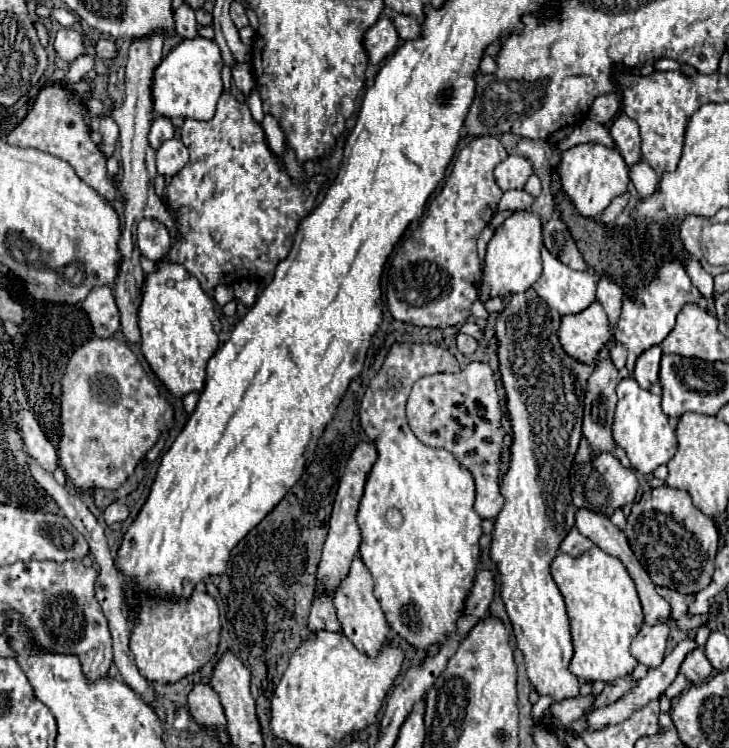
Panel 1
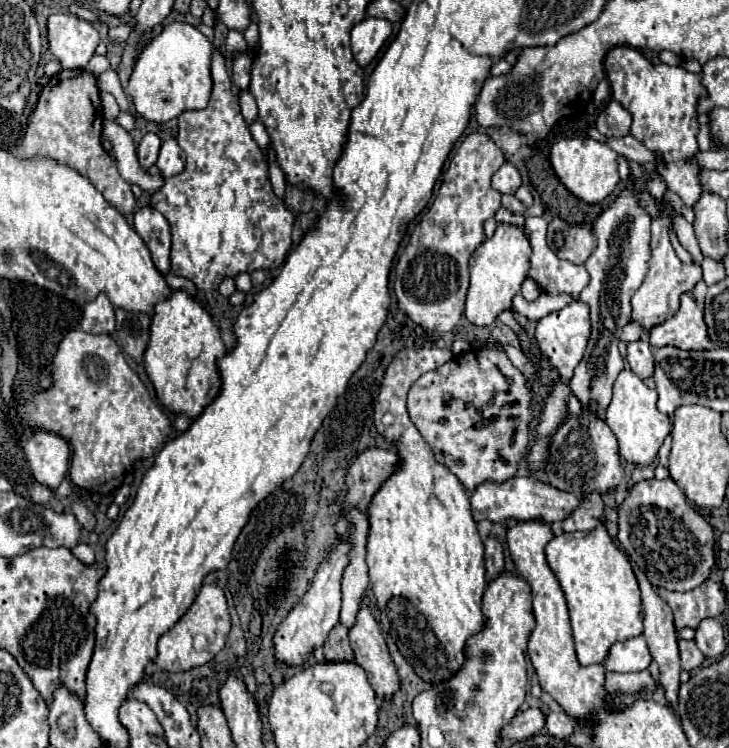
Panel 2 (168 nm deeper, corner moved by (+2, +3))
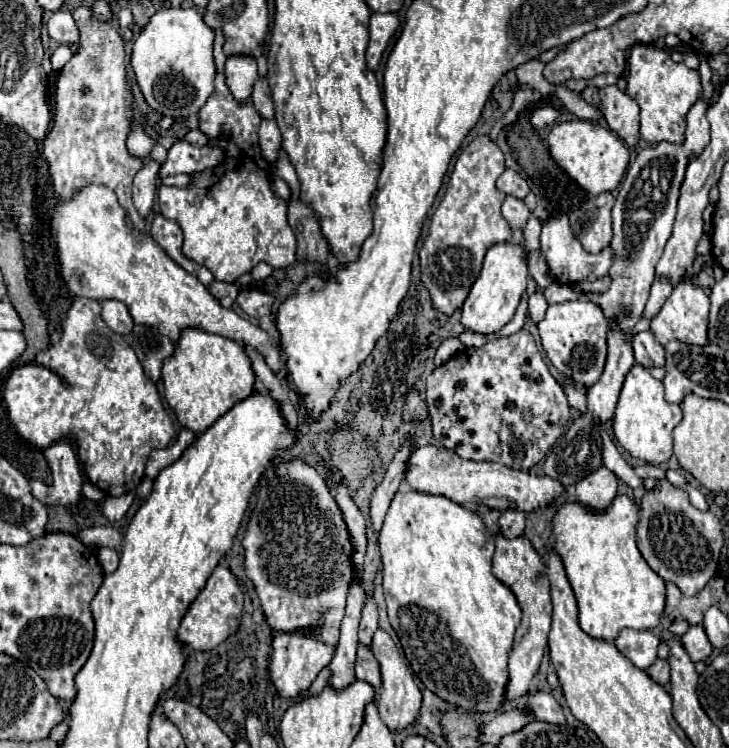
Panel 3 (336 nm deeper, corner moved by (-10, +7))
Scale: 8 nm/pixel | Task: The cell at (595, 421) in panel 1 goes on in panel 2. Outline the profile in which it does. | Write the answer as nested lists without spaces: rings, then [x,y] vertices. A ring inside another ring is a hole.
[[[646,177],[632,179],[620,197],[610,203],[602,215],[594,223],[596,233],[596,249],[590,259],[584,263],[586,271],[590,273],[590,283],[582,289],[580,299],[590,305],[590,319],[592,319],[592,335],[588,339],[586,353],[578,367],[574,369],[574,377],[570,379],[570,389],[578,397],[582,405],[604,413],[612,401],[612,385],[618,373],[624,369],[624,359],[618,353],[620,333],[622,327],[628,323],[630,313],[630,297],[640,287],[648,259],[650,259],[650,223],[652,219],[646,215],[644,209],[634,199],[634,193],[644,187]]]

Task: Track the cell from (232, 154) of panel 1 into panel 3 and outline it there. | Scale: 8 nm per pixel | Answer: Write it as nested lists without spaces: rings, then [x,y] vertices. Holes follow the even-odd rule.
[[[224,73],[216,75],[216,89],[214,93],[208,97],[206,105],[200,109],[200,131],[204,131],[210,139],[218,141],[218,145],[226,151],[224,161],[208,171],[202,173],[194,173],[192,179],[194,183],[186,189],[180,187],[168,187],[168,185],[160,185],[158,187],[158,201],[160,201],[160,213],[166,219],[174,219],[180,223],[182,231],[184,231],[184,245],[182,245],[182,253],[186,259],[208,267],[216,281],[226,281],[226,283],[234,283],[240,275],[250,273],[252,267],[260,261],[270,263],[274,269],[286,269],[288,265],[292,265],[296,261],[296,237],[292,233],[292,227],[288,225],[288,203],[284,199],[278,199],[272,189],[270,189],[270,165],[268,161],[264,161],[262,153],[260,153],[260,145],[258,145],[258,127],[260,127],[260,115],[256,113],[256,109],[252,107],[250,99],[246,103],[238,103],[224,81]],[[252,159],[262,159],[262,171],[256,167],[256,163]]]

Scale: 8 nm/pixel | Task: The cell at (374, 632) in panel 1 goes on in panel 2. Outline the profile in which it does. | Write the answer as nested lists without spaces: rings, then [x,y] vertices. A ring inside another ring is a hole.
[[[368,595],[362,597],[360,611],[356,615],[356,623],[350,627],[348,637],[350,637],[350,645],[354,649],[354,659],[366,671],[368,681],[372,683],[378,697],[384,697],[384,699],[392,697],[400,689],[400,679],[396,675],[396,665],[394,665],[394,661],[392,661],[390,653],[388,653],[386,641],[384,641],[384,637],[380,633],[380,625],[378,625],[378,621],[374,617],[374,603],[368,599]]]

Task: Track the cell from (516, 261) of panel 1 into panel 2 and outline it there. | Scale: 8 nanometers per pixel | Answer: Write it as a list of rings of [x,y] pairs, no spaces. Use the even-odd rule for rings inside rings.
[[[498,223],[492,239],[486,239],[470,257],[470,289],[466,295],[466,311],[464,311],[466,319],[470,319],[476,325],[490,325],[500,311],[510,309],[512,299],[520,293],[522,283],[526,281],[530,273],[530,257],[532,257],[532,245],[530,245],[530,239],[524,227],[510,225],[510,223]]]

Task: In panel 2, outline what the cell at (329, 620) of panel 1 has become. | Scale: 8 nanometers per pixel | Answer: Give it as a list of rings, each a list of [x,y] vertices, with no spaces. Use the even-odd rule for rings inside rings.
[[[336,623],[328,633],[322,647],[314,649],[318,661],[352,661],[352,647],[348,641],[348,629],[342,623]]]

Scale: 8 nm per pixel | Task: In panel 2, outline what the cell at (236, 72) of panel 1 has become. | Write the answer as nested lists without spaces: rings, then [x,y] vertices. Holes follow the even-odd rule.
[[[242,89],[240,93],[240,107],[242,107],[242,115],[248,123],[258,119],[258,109],[256,109],[256,101],[252,97],[252,93],[248,89]]]

